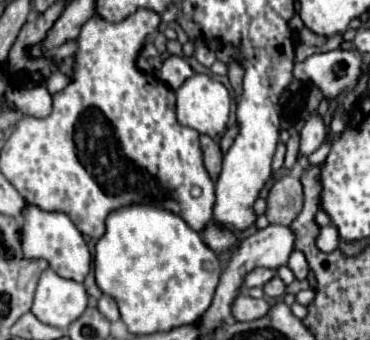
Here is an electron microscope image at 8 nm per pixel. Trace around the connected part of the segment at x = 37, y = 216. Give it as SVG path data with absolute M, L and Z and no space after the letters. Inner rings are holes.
M30 205L30 209L26 209L26 217L22 223L22 235L22 249L28 259L46 259L50 269L64 279L78 283L86 279L92 265L92 257L86 241L82 239L82 233L76 229L70 217L66 217L64 213L46 213Z

